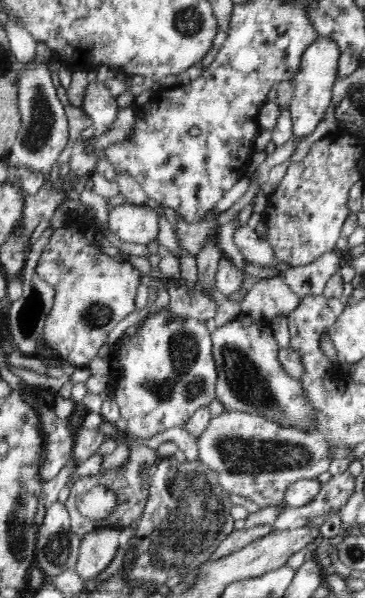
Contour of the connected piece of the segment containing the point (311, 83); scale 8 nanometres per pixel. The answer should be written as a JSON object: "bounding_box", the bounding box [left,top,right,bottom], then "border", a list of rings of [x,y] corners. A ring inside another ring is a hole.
{"bounding_box":[287,35,340,140],"border":[[[319,35],[302,55],[298,72],[292,80],[295,88],[294,96],[287,108],[290,110],[293,138],[300,140],[300,138],[305,139],[310,136],[316,130],[318,122],[324,118],[324,112],[332,100],[332,88],[334,88],[334,80],[337,78],[340,53],[337,42],[334,42],[332,38],[326,38],[325,35]]]}

